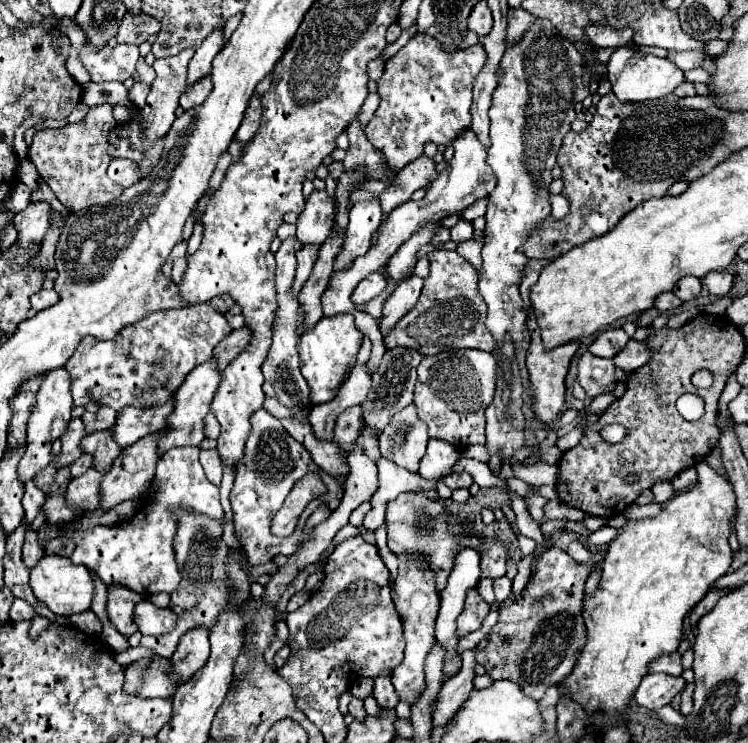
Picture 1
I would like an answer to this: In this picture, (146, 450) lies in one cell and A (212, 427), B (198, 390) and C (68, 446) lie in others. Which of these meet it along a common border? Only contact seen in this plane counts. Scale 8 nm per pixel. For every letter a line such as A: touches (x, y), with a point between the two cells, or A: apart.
A: apart
B: touches (158, 442)
C: apart

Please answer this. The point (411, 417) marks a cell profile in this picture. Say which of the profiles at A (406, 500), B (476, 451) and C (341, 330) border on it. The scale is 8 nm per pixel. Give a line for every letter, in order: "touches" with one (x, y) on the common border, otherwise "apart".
A: apart
B: apart
C: apart

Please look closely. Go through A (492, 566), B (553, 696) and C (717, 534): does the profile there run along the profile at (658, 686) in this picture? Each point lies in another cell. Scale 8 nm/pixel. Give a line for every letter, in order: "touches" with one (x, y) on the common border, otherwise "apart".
A: apart
B: apart
C: touches (637, 686)

